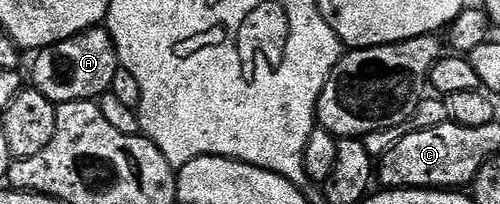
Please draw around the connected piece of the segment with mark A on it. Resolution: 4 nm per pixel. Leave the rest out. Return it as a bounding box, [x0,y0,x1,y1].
[32,25,119,104]

